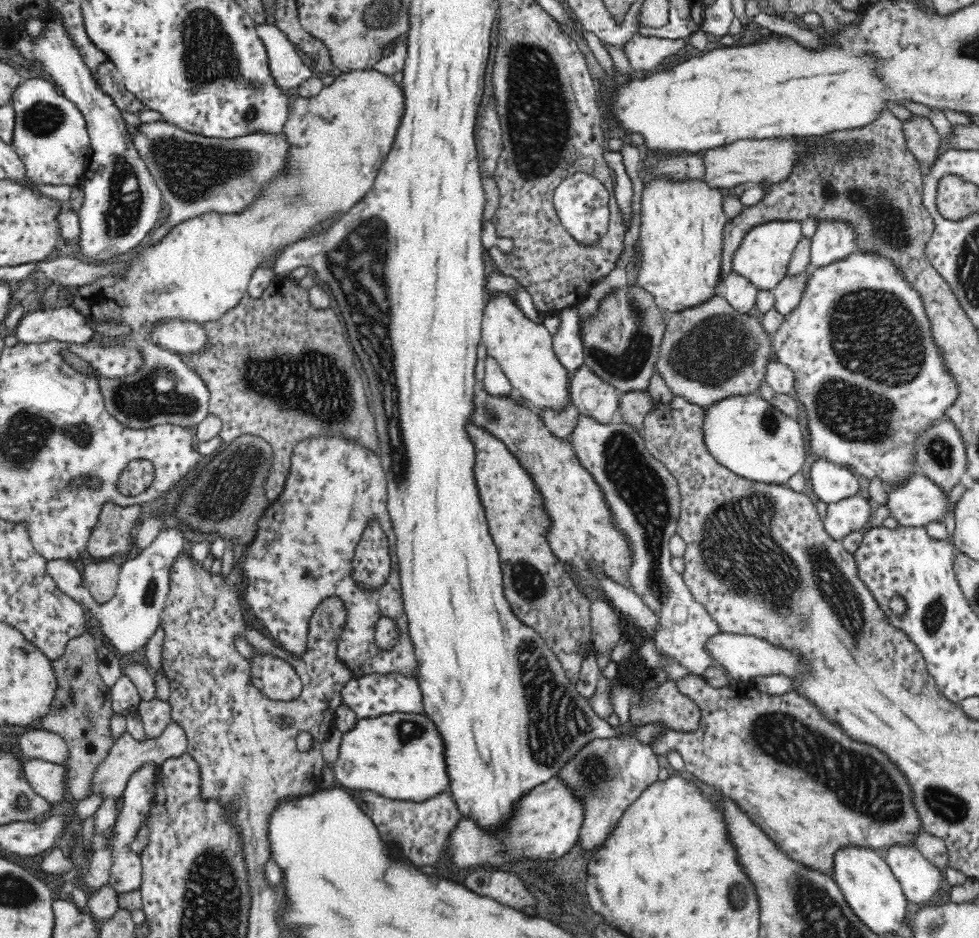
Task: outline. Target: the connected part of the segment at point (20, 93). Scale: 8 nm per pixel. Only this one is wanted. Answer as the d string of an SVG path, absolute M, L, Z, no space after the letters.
M31 78L20 83L14 90L12 105L16 115L12 145L23 162L26 177L40 184L71 187L80 185L88 172L91 155L91 138L84 113L66 98L59 87L42 78Z

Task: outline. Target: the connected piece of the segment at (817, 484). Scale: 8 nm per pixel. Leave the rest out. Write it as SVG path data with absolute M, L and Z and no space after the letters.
M828 460L813 463L810 480L814 492L828 504L852 498L860 492L860 482L852 469Z

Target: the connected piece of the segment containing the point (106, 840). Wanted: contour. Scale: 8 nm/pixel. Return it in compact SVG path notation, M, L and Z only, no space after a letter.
M148 762L130 774L120 796L120 808L114 825L109 827L103 835L95 835L91 845L92 853L96 848L106 848L110 853L110 868L108 868L108 882L106 884L110 885L118 894L138 890L141 887L143 873L141 858L130 848L130 844L136 840L140 828L144 826L144 822L152 810L159 768L158 763Z

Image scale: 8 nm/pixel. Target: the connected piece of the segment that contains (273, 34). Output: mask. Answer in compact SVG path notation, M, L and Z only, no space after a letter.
M257 25L257 33L268 51L270 68L276 82L284 89L306 82L317 73L304 65L295 51L295 45L277 25Z

